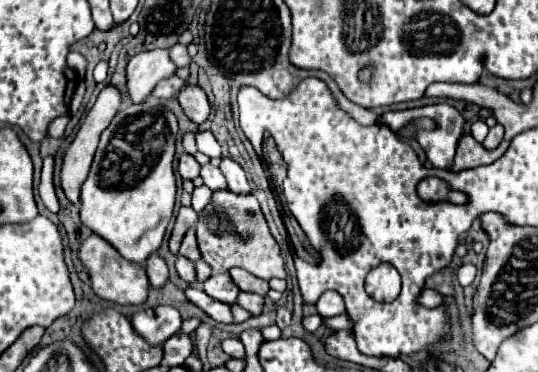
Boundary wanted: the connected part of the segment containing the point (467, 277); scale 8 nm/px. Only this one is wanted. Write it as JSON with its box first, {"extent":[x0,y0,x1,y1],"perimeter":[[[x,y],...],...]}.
{"extent":[457,264,477,286],"perimeter":[[[463,264],[459,270],[457,270],[457,282],[461,286],[469,286],[477,276],[477,268],[473,264]]]}

